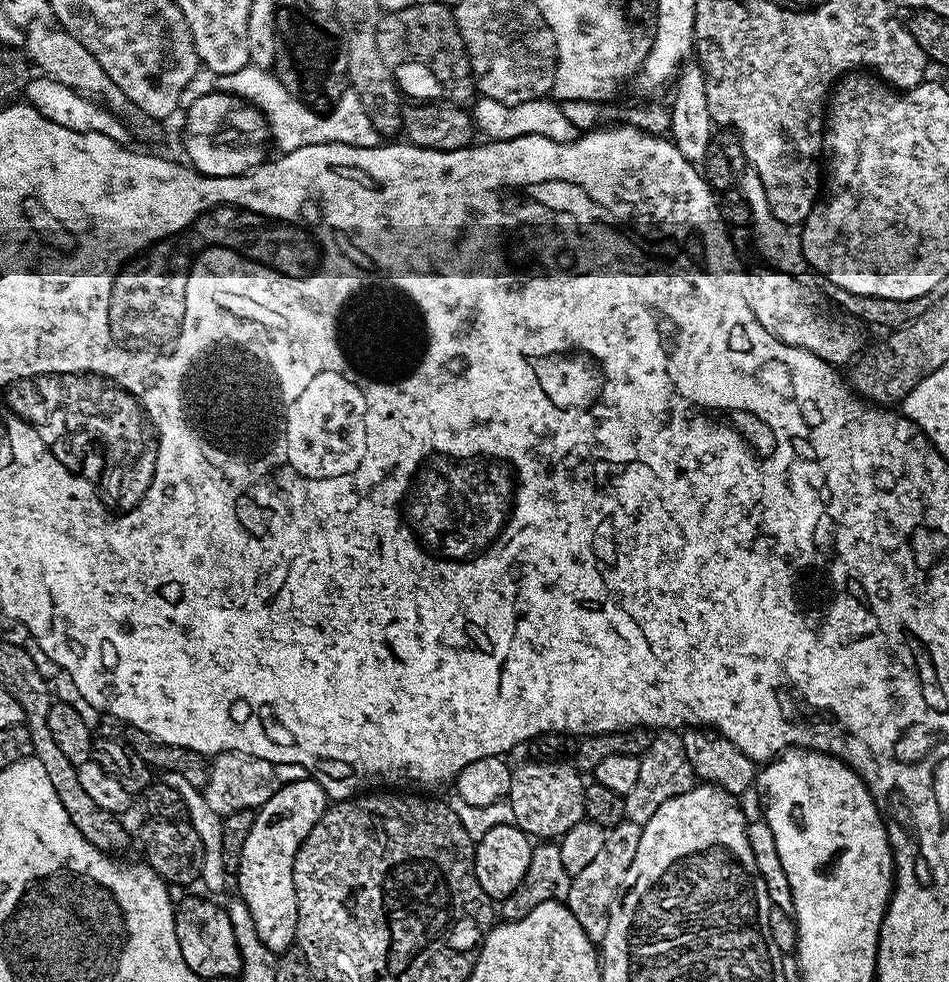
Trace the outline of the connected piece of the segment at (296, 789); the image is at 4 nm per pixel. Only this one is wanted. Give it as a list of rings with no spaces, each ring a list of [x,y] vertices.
[[[309,778],[277,787],[273,796],[256,812],[256,821],[250,830],[250,838],[246,838],[240,859],[238,896],[250,910],[250,918],[254,918],[254,930],[258,930],[258,938],[266,942],[271,952],[279,954],[295,945],[298,902],[292,873],[294,858],[306,834],[310,834],[329,803],[324,787]]]

